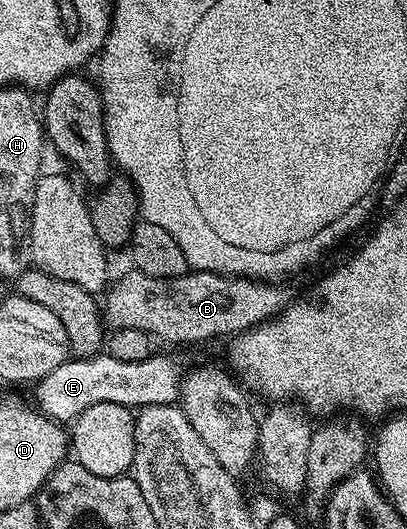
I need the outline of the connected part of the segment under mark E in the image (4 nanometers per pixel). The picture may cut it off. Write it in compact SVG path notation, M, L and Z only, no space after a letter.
M105 355L74 357L56 371L48 371L33 386L32 401L47 417L59 423L73 423L88 407L96 403L120 403L131 411L143 405L172 405L179 400L184 368L174 357L151 355L140 363L124 363L124 359L112 359Z

